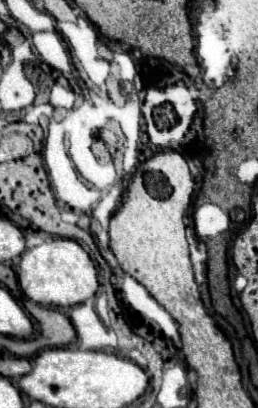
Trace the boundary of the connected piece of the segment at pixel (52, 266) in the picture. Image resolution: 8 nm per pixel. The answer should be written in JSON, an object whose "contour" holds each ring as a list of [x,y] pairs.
{"contour":[[[50,238],[32,250],[24,250],[18,268],[16,276],[22,292],[42,306],[68,308],[92,298],[98,290],[98,274],[88,252],[70,238]]]}

